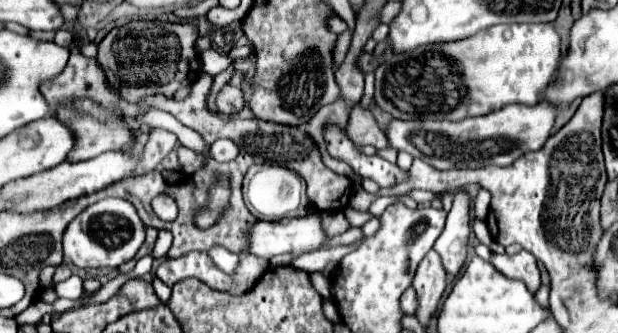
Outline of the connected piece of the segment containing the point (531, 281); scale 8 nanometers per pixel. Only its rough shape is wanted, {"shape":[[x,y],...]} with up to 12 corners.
{"shape":[[527,251],[493,253],[491,265],[521,279],[531,293],[541,287],[537,259]]}

